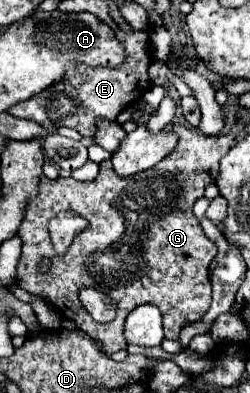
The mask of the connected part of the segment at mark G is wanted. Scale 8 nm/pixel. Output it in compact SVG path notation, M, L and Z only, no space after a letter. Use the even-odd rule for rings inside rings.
M184 96L180 100L184 124L168 124L166 128L174 128L178 132L178 148L166 156L166 160L158 162L154 168L140 172L130 178L120 178L114 174L110 160L100 162L100 172L94 180L90 182L78 182L74 178L56 178L50 180L46 176L40 176L38 184L38 196L28 202L28 210L24 216L24 222L18 230L18 236L24 240L22 256L18 262L18 272L16 272L16 284L50 302L62 316L68 320L74 320L76 328L86 332L90 338L98 340L104 348L106 354L114 354L122 348L126 348L124 340L124 320L126 316L140 304L154 304L160 308L164 316L164 338L168 340L178 340L180 330L186 324L198 322L210 308L212 302L212 286L208 278L208 266L218 254L218 248L214 242L210 242L200 226L200 222L192 214L192 204L204 196L204 188L210 182L216 182L218 178L218 162L220 158L234 146L234 134L216 134L216 136L206 136L198 130L198 120L200 120L200 108L198 100L194 96ZM72 210L86 218L88 228L84 228L74 244L66 250L66 254L58 256L54 252L54 246L50 242L50 232L48 232L48 222L54 218L58 212ZM48 258L52 272L50 276L42 276L38 272L40 260ZM86 286L98 286L102 292L112 296L118 302L116 318L112 322L100 324L94 318L88 316L88 312L82 312L82 304L78 300L78 290Z

